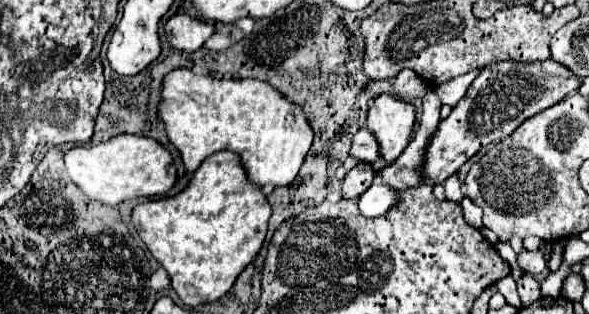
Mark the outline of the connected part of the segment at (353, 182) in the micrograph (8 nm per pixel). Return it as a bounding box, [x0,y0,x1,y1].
[341,163,375,199]

